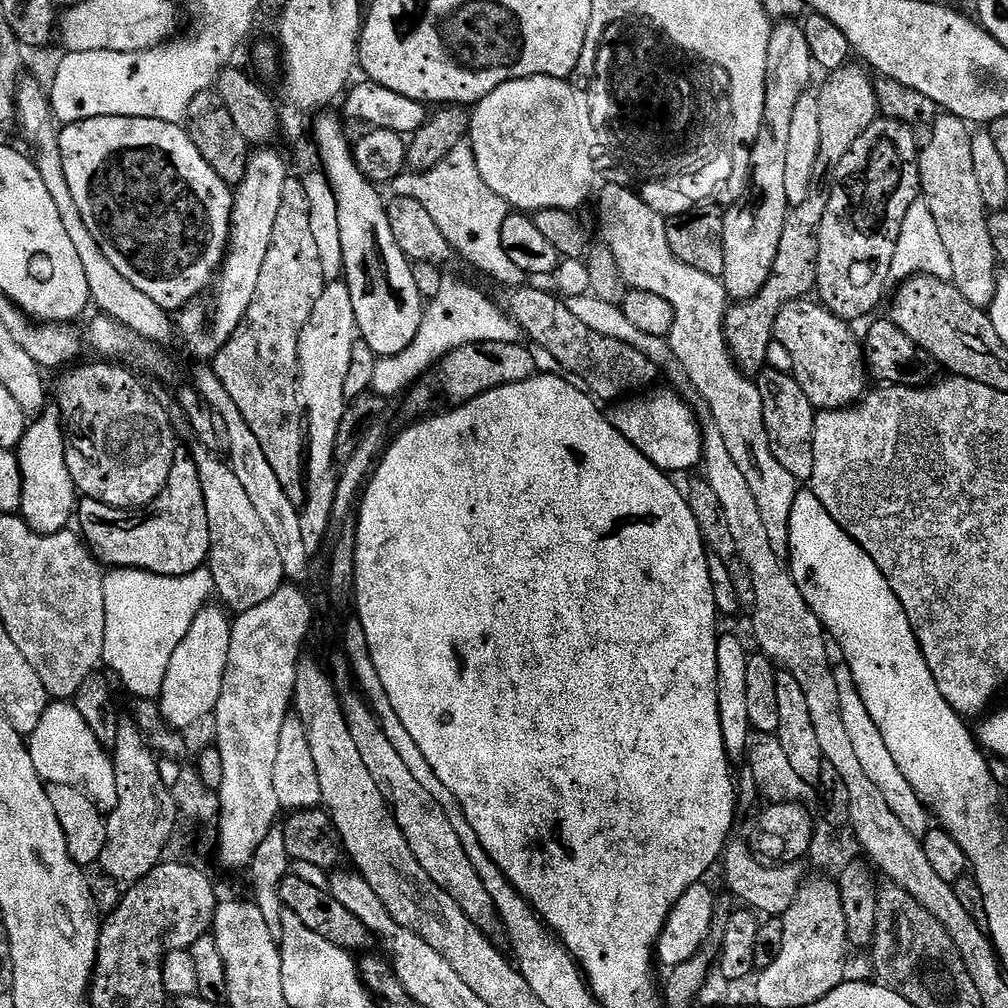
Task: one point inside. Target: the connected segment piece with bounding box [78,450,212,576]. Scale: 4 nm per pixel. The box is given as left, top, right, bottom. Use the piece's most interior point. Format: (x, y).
(172, 538)

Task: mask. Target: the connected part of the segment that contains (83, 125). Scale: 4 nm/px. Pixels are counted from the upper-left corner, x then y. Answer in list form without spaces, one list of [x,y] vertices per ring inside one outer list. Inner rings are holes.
[[[99,116],[65,124],[59,134],[70,194],[82,210],[86,230],[94,234],[118,274],[169,310],[183,310],[197,296],[205,295],[230,252],[234,192],[193,142],[187,127],[154,118]]]

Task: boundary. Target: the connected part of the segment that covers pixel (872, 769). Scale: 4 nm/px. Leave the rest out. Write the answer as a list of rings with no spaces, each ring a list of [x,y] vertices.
[[[843,662],[837,663],[835,670],[838,694],[842,698],[842,718],[846,721],[846,731],[850,733],[850,738],[854,741],[854,751],[858,753],[862,767],[866,769],[866,775],[870,777],[870,782],[874,782],[874,786],[878,786],[878,790],[882,790],[882,795],[886,798],[886,802],[890,802],[890,810],[894,810],[898,822],[902,822],[902,826],[906,826],[906,830],[910,830],[910,834],[924,837],[930,831],[928,809],[918,798],[914,786],[910,786],[910,782],[906,782],[902,770],[898,770],[898,762],[894,762],[894,754],[890,754],[890,750],[886,750],[886,742],[882,739],[878,726],[874,726],[874,722],[870,718],[870,710],[866,710],[866,706],[858,694],[852,671]]]

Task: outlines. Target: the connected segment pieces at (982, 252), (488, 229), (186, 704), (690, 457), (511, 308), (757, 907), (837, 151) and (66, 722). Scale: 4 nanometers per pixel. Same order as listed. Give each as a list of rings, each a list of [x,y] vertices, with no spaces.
[[[947,114],[938,116],[932,128],[934,142],[930,149],[920,152],[922,199],[930,206],[930,214],[934,214],[934,222],[938,222],[938,234],[942,234],[942,246],[946,246],[946,254],[950,254],[952,280],[956,288],[964,295],[966,302],[988,310],[991,309],[992,299],[996,294],[998,261],[988,229],[990,212],[984,206],[982,189],[979,188],[978,177],[974,174],[974,157],[970,154],[973,133],[968,132],[969,125],[965,121]]]
[[[471,143],[454,146],[447,158],[429,172],[409,171],[398,177],[390,188],[396,196],[414,198],[414,202],[422,202],[422,206],[426,206],[430,218],[434,218],[438,230],[446,234],[446,242],[450,242],[459,259],[461,256],[466,263],[473,264],[478,271],[485,272],[500,284],[520,286],[525,283],[525,273],[510,262],[510,254],[506,254],[502,246],[502,226],[510,215],[508,203],[498,198],[498,194],[494,194],[494,190],[490,190],[482,180]]]
[[[206,606],[197,614],[186,638],[178,642],[174,658],[170,658],[170,670],[166,670],[166,678],[162,682],[158,697],[160,715],[164,717],[164,722],[169,728],[183,730],[198,722],[200,718],[213,715],[218,706],[230,658],[232,620],[223,607],[212,607]]]
[[[672,392],[650,394],[621,401],[615,407],[619,408],[609,415],[609,420],[656,468],[669,474],[684,474],[697,469],[703,461],[704,452],[700,421],[678,395]]]
[[[520,286],[506,303],[509,317],[519,325],[521,331],[530,336],[573,377],[580,377],[591,395],[599,401],[621,401],[626,397],[645,391],[652,385],[660,372],[659,365],[650,361],[640,350],[627,346],[618,339],[608,338],[589,329],[571,311],[567,301],[555,293],[548,294],[538,288]]]
[[[732,842],[722,853],[727,891],[731,892],[741,905],[747,906],[757,914],[765,912],[763,915],[768,918],[783,917],[784,912],[790,910],[794,898],[800,893],[800,885],[806,879],[803,868],[805,865],[800,862],[780,862],[773,866],[758,858],[749,845],[748,848],[744,844]]]
[[[845,66],[827,77],[828,81],[818,89],[818,111],[822,114],[822,142],[820,143],[820,168],[828,175],[835,177],[839,163],[849,154],[855,142],[865,134],[867,128],[878,119],[878,107],[876,104],[876,85],[869,69],[864,66],[852,68]]]
[[[49,703],[46,714],[42,714],[42,722],[38,722],[34,734],[27,737],[26,743],[30,762],[34,762],[34,770],[38,770],[41,780],[82,790],[82,794],[93,800],[105,814],[114,810],[118,802],[118,782],[114,778],[113,757],[94,736],[94,730],[86,724],[86,718],[78,714],[75,703]]]

